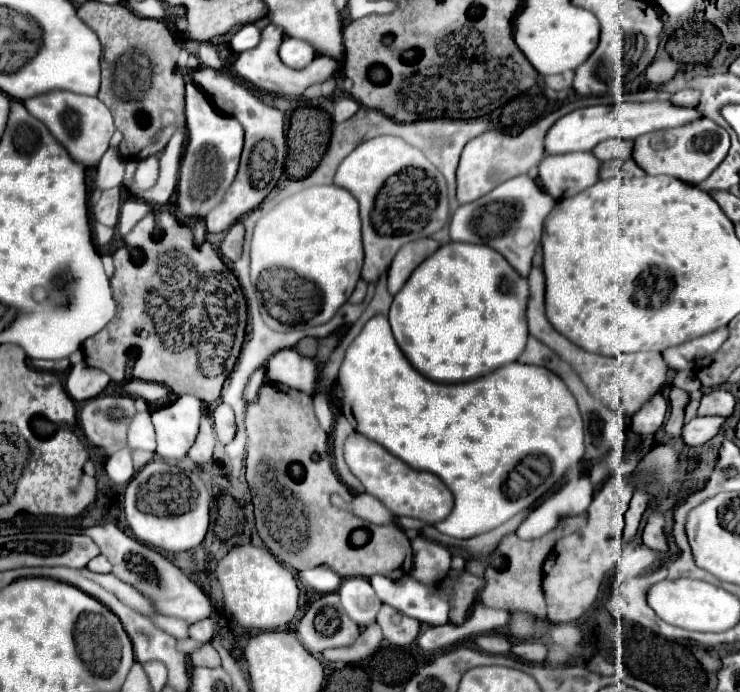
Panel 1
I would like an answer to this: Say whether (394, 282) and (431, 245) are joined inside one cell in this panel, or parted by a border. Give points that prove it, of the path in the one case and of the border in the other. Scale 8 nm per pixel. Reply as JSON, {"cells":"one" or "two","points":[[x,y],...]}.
{"cells":"one","points":[[406,260]]}

